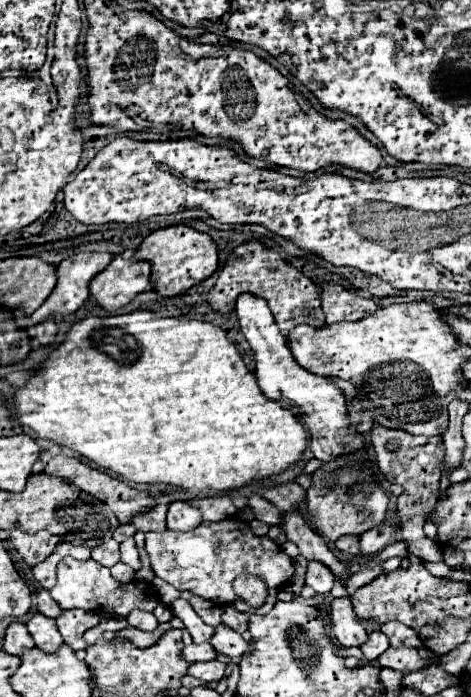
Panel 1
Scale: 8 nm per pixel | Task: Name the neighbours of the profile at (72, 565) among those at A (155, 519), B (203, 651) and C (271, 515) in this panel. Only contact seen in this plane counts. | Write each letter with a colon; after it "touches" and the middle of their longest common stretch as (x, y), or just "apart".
A: apart
B: apart
C: apart

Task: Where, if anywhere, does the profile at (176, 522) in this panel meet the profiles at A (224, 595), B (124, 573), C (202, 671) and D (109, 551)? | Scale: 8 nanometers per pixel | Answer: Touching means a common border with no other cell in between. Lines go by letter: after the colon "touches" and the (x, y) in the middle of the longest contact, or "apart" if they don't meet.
A: touches (185, 531)
B: apart
C: apart
D: apart

